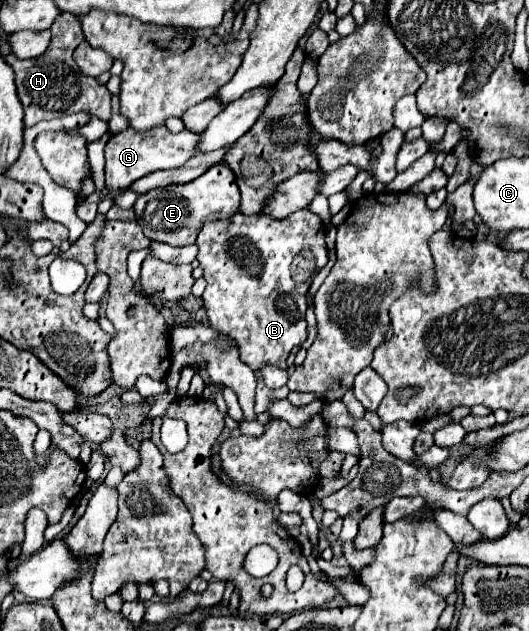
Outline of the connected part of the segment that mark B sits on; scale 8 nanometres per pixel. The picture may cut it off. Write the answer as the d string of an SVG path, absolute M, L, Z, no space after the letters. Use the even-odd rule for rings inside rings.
M307 209L281 221L235 213L225 221L205 223L197 245L197 261L207 281L203 305L211 327L237 339L241 361L253 371L265 365L287 369L291 349L307 339L305 295L313 277L327 263L323 221Z

